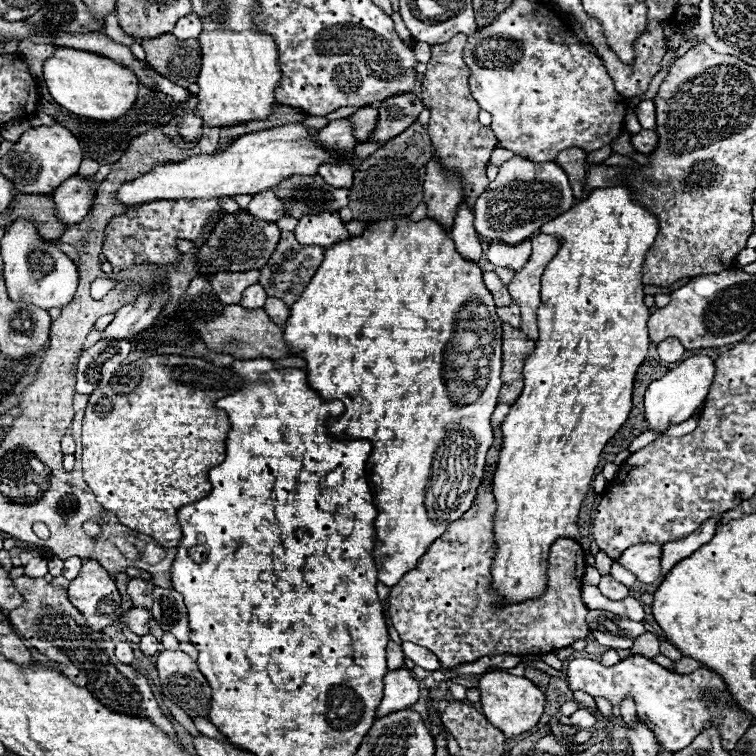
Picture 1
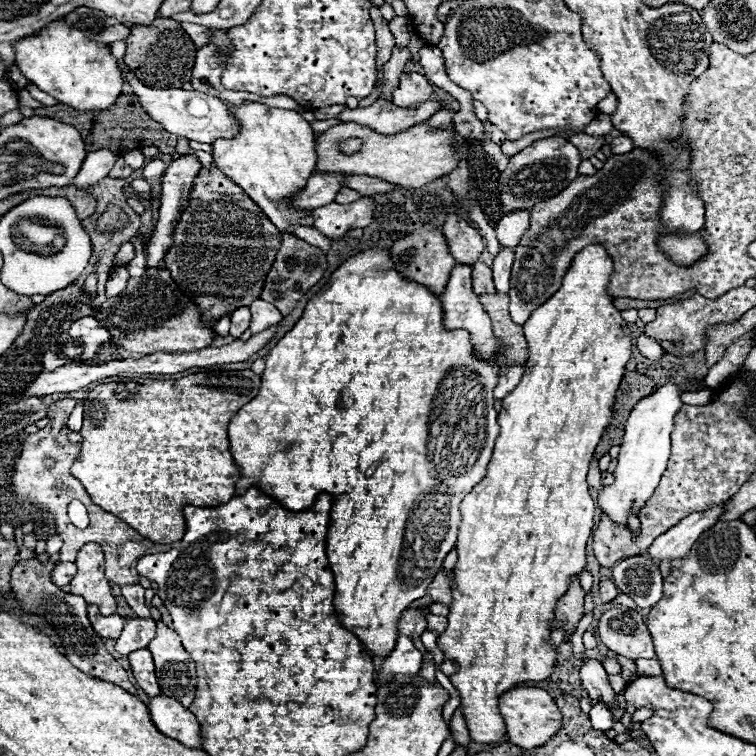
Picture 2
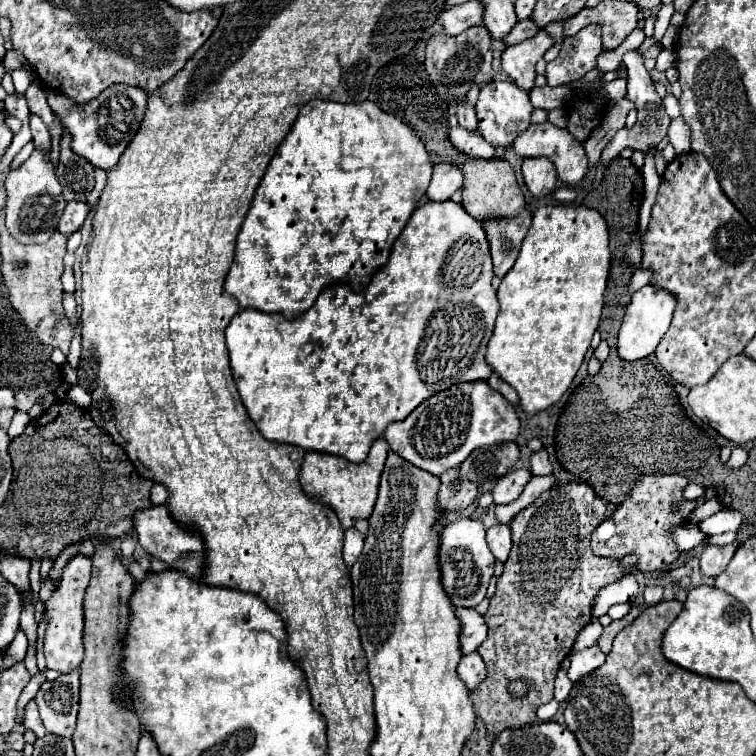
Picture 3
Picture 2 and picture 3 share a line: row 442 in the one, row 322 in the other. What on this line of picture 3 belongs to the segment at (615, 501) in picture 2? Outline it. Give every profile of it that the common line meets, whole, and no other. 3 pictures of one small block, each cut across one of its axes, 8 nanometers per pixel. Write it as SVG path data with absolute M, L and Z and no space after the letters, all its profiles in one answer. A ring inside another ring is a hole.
M650 284L644 286L642 290L638 290L632 296L632 300L626 308L626 314L622 318L622 326L618 332L618 356L628 362L642 360L642 358L650 356L656 350L656 346L660 344L662 336L666 334L670 320L672 320L672 314L674 314L674 308L676 308L674 296L668 294L666 290L660 290Z

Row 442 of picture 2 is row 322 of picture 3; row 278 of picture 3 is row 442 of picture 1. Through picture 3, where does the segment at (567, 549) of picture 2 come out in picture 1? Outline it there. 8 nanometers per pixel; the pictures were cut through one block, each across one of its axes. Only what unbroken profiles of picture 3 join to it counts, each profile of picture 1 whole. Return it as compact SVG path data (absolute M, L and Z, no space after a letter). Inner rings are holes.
M616 186L616 188L600 188L594 190L588 200L576 204L572 210L568 210L566 214L562 214L560 218L544 224L540 228L540 232L544 234L556 234L562 240L562 248L558 250L558 254L550 260L550 264L546 266L544 274L542 274L542 306L538 308L538 340L536 340L536 348L534 352L526 358L524 362L524 390L518 396L518 400L512 404L508 416L502 422L502 450L498 456L498 466L494 472L494 488L492 494L496 498L496 512L494 512L494 544L496 544L496 556L492 562L492 588L496 592L496 604L504 606L504 604L518 604L524 600L536 600L546 592L548 586L548 552L550 546L558 540L558 538L572 538L576 542L580 542L580 532L578 532L578 512L580 512L580 504L590 488L594 470L600 462L600 454L602 448L606 446L606 442L622 428L622 424L626 422L630 410L632 410L632 384L634 384L634 374L640 368L640 364L644 362L646 354L648 354L648 308L644 306L644 286L640 280L640 270L642 270L642 262L644 256L648 252L648 248L654 244L654 238L658 234L658 224L656 218L652 214L648 214L648 210L640 204L636 204L632 200L632 192L626 186Z

